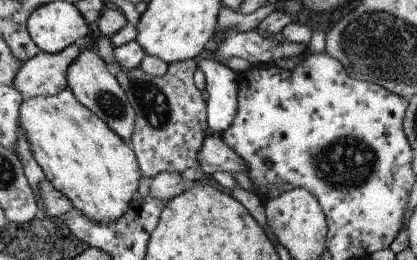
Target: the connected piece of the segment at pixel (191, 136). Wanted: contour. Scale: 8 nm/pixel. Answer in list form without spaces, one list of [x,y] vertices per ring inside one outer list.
[[[108,38],[97,39],[96,44],[134,112],[134,129],[128,143],[141,175],[150,180],[163,171],[182,173],[186,168],[198,169],[197,153],[210,132],[205,120],[205,102],[193,84],[193,73],[197,69],[194,60],[171,63],[164,77],[152,77],[138,67],[122,71],[114,61],[114,47]]]

